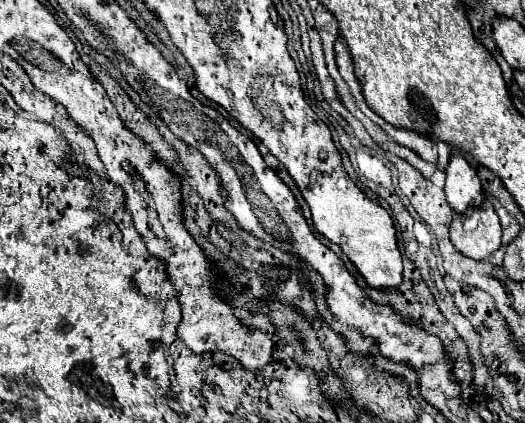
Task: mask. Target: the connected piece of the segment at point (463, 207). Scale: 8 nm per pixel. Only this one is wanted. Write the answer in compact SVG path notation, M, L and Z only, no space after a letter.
M453 149L449 155L445 195L449 205L457 213L465 213L469 207L477 207L483 201L483 189L477 177L477 169L457 149Z

